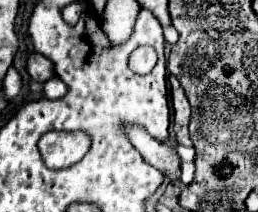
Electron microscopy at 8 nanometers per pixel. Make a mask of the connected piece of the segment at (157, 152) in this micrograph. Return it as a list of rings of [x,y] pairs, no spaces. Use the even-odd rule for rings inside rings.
[[[132,126],[132,130],[128,130],[128,134],[130,134],[136,150],[140,150],[140,154],[144,156],[144,160],[150,166],[160,170],[170,182],[180,180],[180,158],[176,154],[176,150],[172,148],[172,144],[160,144],[156,140],[152,140],[138,126]]]

